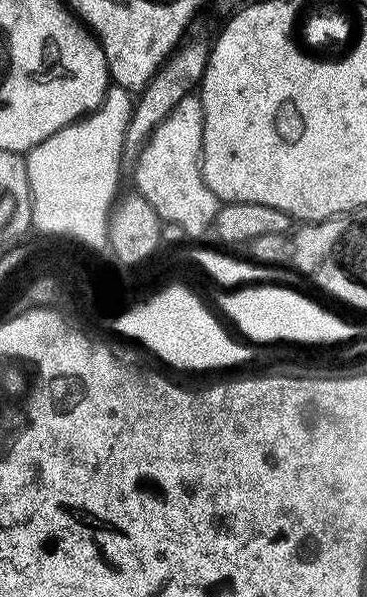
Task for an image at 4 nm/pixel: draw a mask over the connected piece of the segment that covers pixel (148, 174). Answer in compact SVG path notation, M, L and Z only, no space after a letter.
M190 94L177 104L173 112L169 114L154 130L150 140L143 146L139 158L134 163L136 191L143 198L149 200L153 205L154 211L163 222L176 222L185 228L190 239L203 235L214 225L219 201L215 193L208 188L203 180L202 174L202 146L204 130L204 110L198 95Z

